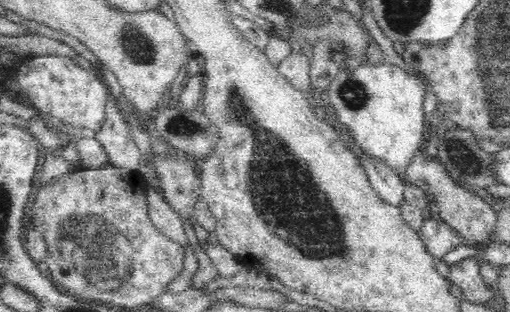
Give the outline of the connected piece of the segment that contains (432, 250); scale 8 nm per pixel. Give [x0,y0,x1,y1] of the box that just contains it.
[418,219,464,259]

